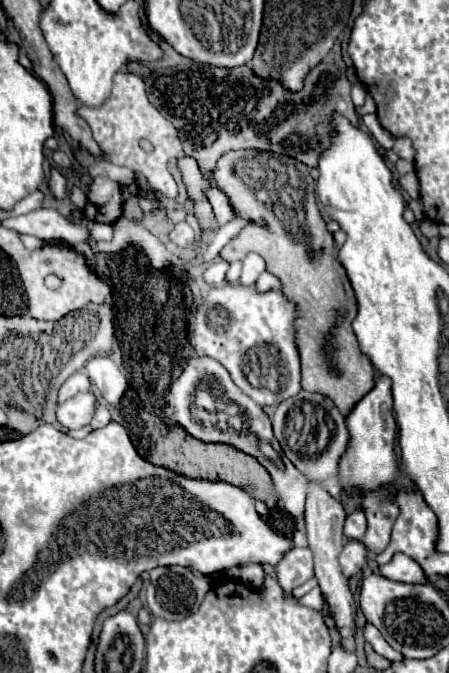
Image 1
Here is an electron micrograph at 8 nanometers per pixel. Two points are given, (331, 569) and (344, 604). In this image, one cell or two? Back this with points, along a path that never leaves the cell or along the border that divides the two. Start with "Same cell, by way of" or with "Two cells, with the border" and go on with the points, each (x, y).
Same cell, by way of (340, 587)

